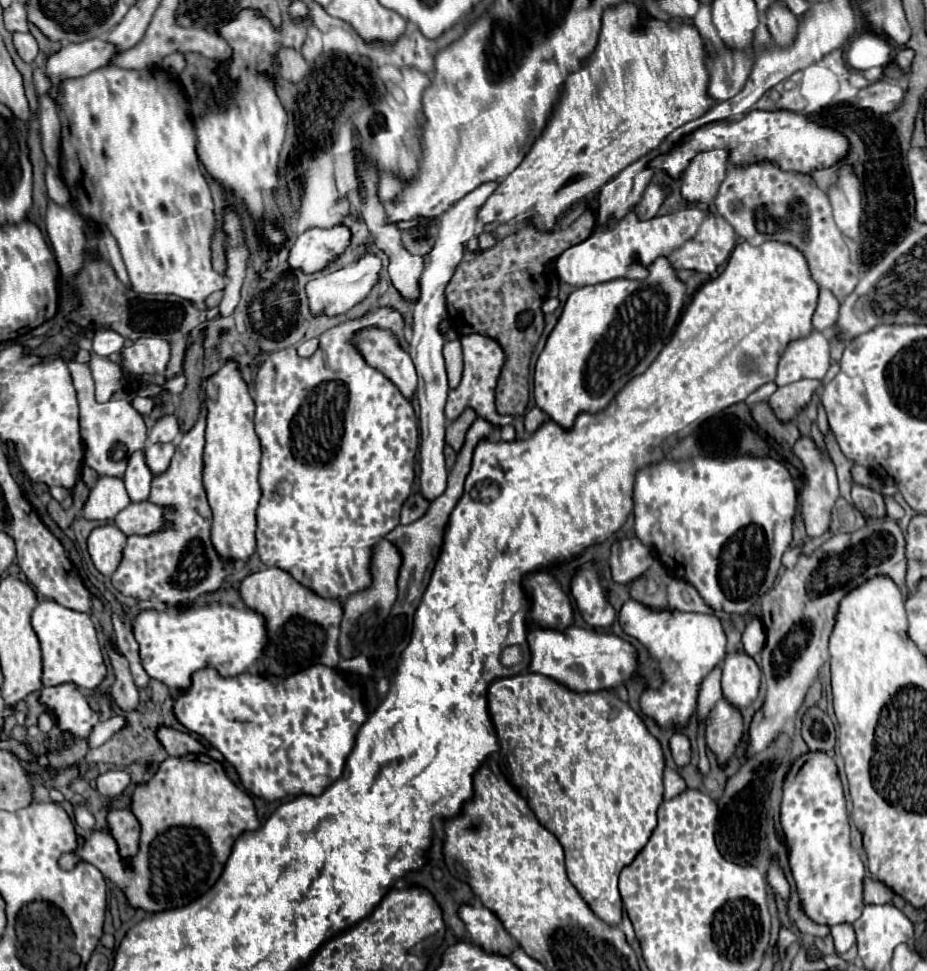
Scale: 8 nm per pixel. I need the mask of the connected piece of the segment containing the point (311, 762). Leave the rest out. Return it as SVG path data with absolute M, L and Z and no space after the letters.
M313 665L313 669L303 669L301 673L295 673L293 677L285 679L285 681L277 681L273 677L267 675L239 675L239 677L221 677L215 669L201 669L193 675L191 687L189 691L185 691L177 701L175 701L175 715L177 719L191 731L197 733L201 737L205 737L215 749L219 749L223 753L223 757L237 769L239 779L243 783L243 787L255 795L255 797L263 797L265 801L279 801L287 795L321 795L333 781L337 781L343 773L345 767L345 757L351 753L353 745L355 745L355 735L359 731L359 727L365 723L367 719L367 711L365 711L365 701L363 701L363 689L361 685L353 685L347 679L343 679L335 669L325 669L325 665Z

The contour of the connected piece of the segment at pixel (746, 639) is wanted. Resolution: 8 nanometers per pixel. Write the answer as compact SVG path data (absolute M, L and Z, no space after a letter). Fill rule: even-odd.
M753 619L753 621L747 625L745 633L743 633L743 647L745 647L745 651L747 651L749 655L755 655L755 653L759 653L759 651L763 649L763 645L765 645L763 627L761 627L761 623L759 623L757 619Z

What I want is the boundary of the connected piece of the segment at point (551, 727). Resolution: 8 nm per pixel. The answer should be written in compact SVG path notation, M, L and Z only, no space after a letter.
M521 673L515 677L505 677L497 679L491 683L489 693L487 693L487 703L489 703L489 715L499 739L499 767L503 775L513 783L513 787L527 799L531 805L533 813L537 815L539 823L549 829L559 843L565 849L565 867L567 867L567 877L573 883L573 887L579 891L583 901L591 907L591 911L603 919L609 925L621 925L623 917L623 903L621 895L617 889L617 879L619 871L633 861L633 857L643 849L647 843L651 831L657 827L657 807L663 801L663 769L665 769L665 755L659 745L659 741L647 731L643 719L621 699L617 699L611 691L597 691L597 693L573 693L565 689L561 683L539 675L539 673Z

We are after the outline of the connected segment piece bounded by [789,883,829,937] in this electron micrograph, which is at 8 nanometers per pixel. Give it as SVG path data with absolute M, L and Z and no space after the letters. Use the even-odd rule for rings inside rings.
M795 883L791 885L791 899L789 899L789 917L795 921L795 925L803 931L803 933L811 933L811 935L819 935L819 937L825 937L829 933L829 927L827 925L819 925L815 921L811 921L807 917L807 913L803 911L801 907L801 899L795 891Z

